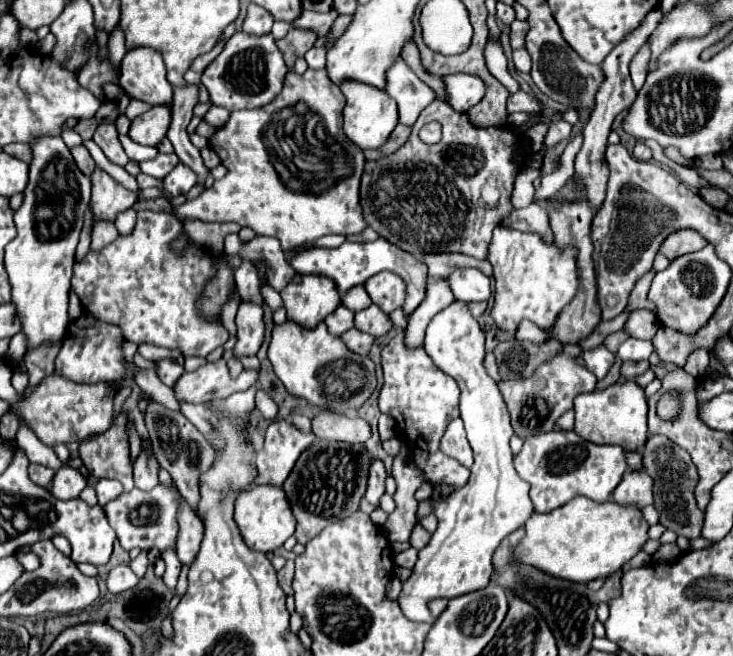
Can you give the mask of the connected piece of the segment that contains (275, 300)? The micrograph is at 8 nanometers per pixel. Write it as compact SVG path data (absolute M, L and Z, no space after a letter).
M265 279L262 280L262 288L261 288L261 295L263 298L264 303L266 303L270 308L273 310L279 309L283 307L283 301L278 292L276 292Z

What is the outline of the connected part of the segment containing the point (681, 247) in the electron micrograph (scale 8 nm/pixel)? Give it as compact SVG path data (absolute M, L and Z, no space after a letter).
M678 229L666 237L666 241L660 245L660 253L666 255L668 259L676 259L680 255L702 249L704 245L706 241L694 229Z

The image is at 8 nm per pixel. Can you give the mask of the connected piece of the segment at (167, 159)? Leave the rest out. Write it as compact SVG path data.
M158 153L158 155L160 155L160 157L156 157L156 159L152 159L152 161L140 163L140 171L142 171L142 173L148 173L148 175L152 175L152 177L156 177L156 179L163 179L178 164L179 158L174 157L176 155L175 153L172 153L172 155L162 155L162 153Z

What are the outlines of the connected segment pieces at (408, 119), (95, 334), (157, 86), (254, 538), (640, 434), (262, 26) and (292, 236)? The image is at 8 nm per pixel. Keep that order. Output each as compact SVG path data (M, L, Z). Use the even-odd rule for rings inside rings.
M402 57L386 73L386 91L398 103L402 125L414 125L422 109L436 99L434 91L414 75Z
M84 313L80 319L76 319L70 325L64 337L62 349L56 357L56 373L76 383L108 381L114 385L120 377L124 377L120 339L122 339L122 333L118 327L108 325L104 321L96 321L90 313Z
M150 47L126 51L120 65L120 85L126 93L150 105L172 101L172 85L166 79L162 55Z
M254 485L250 489L246 489L244 493L240 493L240 497L236 499L236 513L234 519L240 527L240 533L246 541L246 545L250 549L268 553L268 551L276 551L278 547L282 547L282 543L294 535L296 529L296 519L292 515L288 497L284 493L282 487L276 485Z
M634 381L614 383L602 391L590 391L580 393L574 399L574 411L576 411L576 425L574 431L584 437L586 441L604 445L604 443L616 443L630 451L640 451L648 439L648 425L646 425L646 395L644 389Z
M250 3L246 19L242 23L242 31L250 33L250 35L266 35L266 33L270 33L272 23L274 23L274 17L270 17L270 13L266 13L266 9Z
M308 69L304 75L298 75L296 71L288 71L286 79L284 79L284 89L282 93L270 103L264 105L262 109L254 109L254 111L234 111L230 115L230 119L216 127L214 137L208 139L210 149L216 151L216 155L220 157L222 165L226 167L226 175L218 181L214 181L212 189L202 191L196 199L182 203L174 209L174 213L178 217L190 217L190 219L200 219L200 221L218 221L218 223L238 223L240 227L250 227L256 235L264 235L264 237L276 237L282 245L282 251L294 251L298 247L302 247L304 243L314 243L316 239L324 237L324 235L352 235L352 233L360 233L362 229L366 229L366 223L362 219L362 207L360 207L360 197L358 197L358 187L360 187L360 177L364 171L364 153L362 149L358 149L354 143L350 143L344 137L342 131L342 109L344 109L344 97L338 85L334 85L328 77L326 71L316 71L316 69Z

